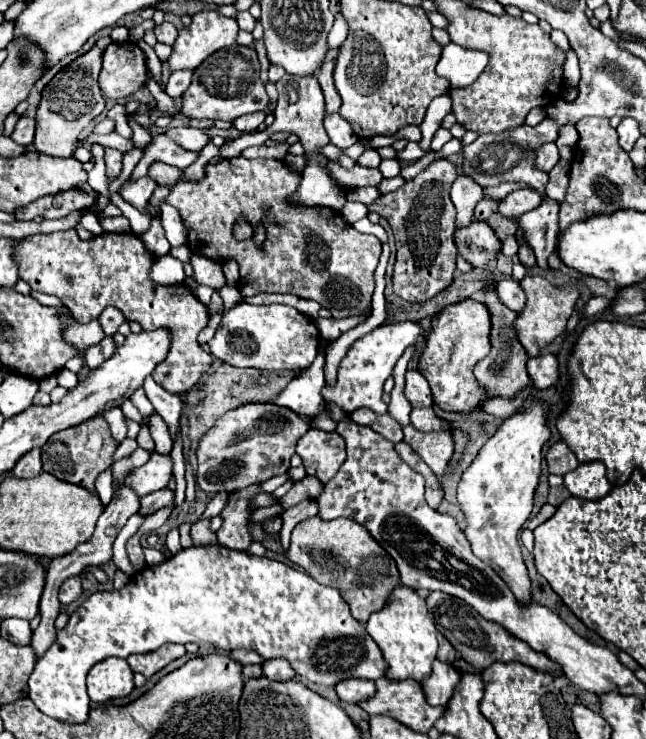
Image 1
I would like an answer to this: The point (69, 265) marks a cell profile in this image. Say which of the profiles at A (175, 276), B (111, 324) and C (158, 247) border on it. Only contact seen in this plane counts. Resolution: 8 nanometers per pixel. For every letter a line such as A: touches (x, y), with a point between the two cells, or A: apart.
A: touches (158, 282)
B: touches (115, 308)
C: touches (146, 246)

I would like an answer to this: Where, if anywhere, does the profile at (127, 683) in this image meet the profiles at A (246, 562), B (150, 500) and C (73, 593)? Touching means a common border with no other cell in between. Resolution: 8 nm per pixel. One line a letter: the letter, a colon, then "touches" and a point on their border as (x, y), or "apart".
A: touches (93, 666)
B: apart
C: apart

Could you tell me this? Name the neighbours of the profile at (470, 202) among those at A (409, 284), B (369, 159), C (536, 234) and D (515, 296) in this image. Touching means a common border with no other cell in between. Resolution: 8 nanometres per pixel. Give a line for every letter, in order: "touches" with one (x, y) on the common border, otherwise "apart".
A: touches (453, 202)
B: apart
C: apart
D: apart

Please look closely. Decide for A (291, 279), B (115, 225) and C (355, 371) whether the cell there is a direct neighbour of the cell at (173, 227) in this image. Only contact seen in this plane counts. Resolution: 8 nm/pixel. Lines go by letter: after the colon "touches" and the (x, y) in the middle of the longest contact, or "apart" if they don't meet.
A: touches (180, 215)
B: apart
C: apart

